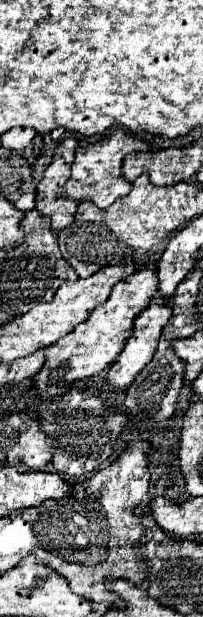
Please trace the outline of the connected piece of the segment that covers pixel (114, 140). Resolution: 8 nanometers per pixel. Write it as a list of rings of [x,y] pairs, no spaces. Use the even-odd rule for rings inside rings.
[[[116,129],[112,135],[108,135],[106,139],[98,141],[98,143],[78,147],[76,149],[76,159],[72,163],[72,177],[68,179],[68,183],[64,187],[66,197],[72,197],[76,201],[92,201],[98,207],[106,209],[116,199],[128,195],[130,189],[132,189],[132,183],[124,179],[122,161],[132,151],[150,151],[150,145],[146,141],[126,133],[124,129]]]

